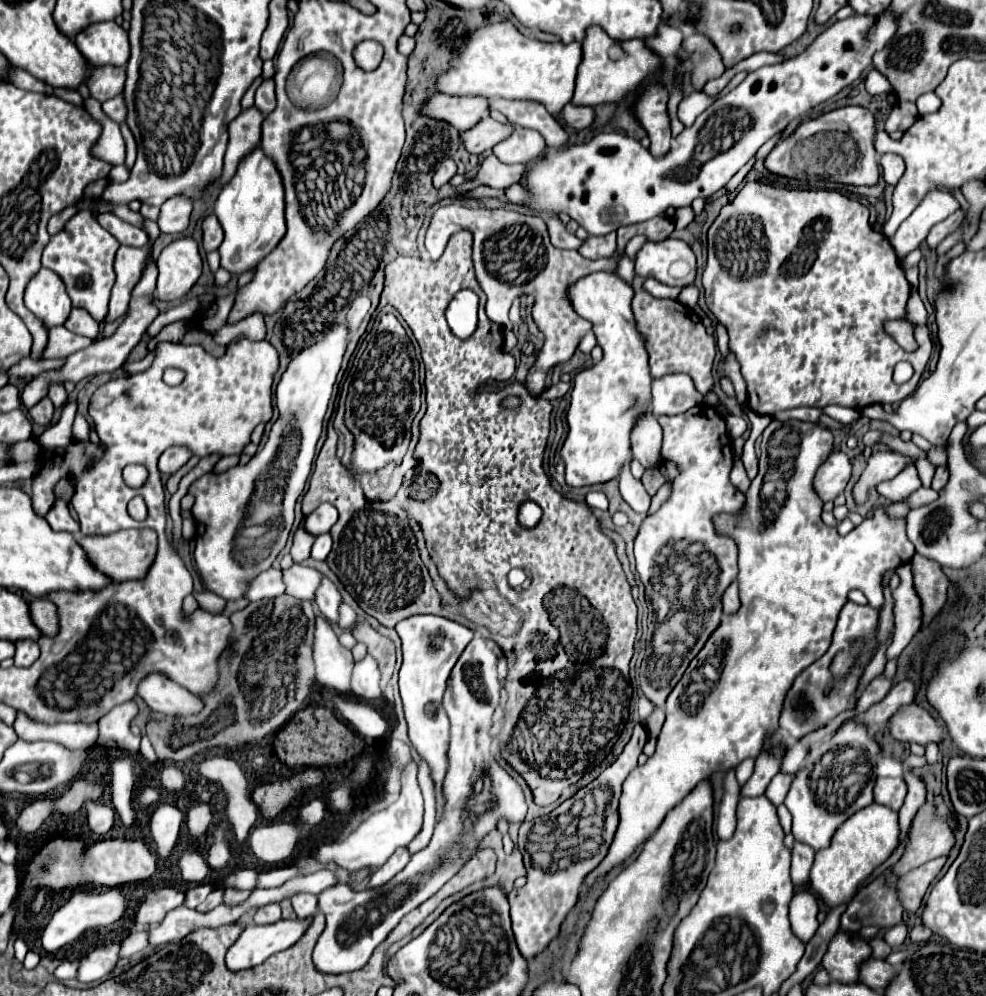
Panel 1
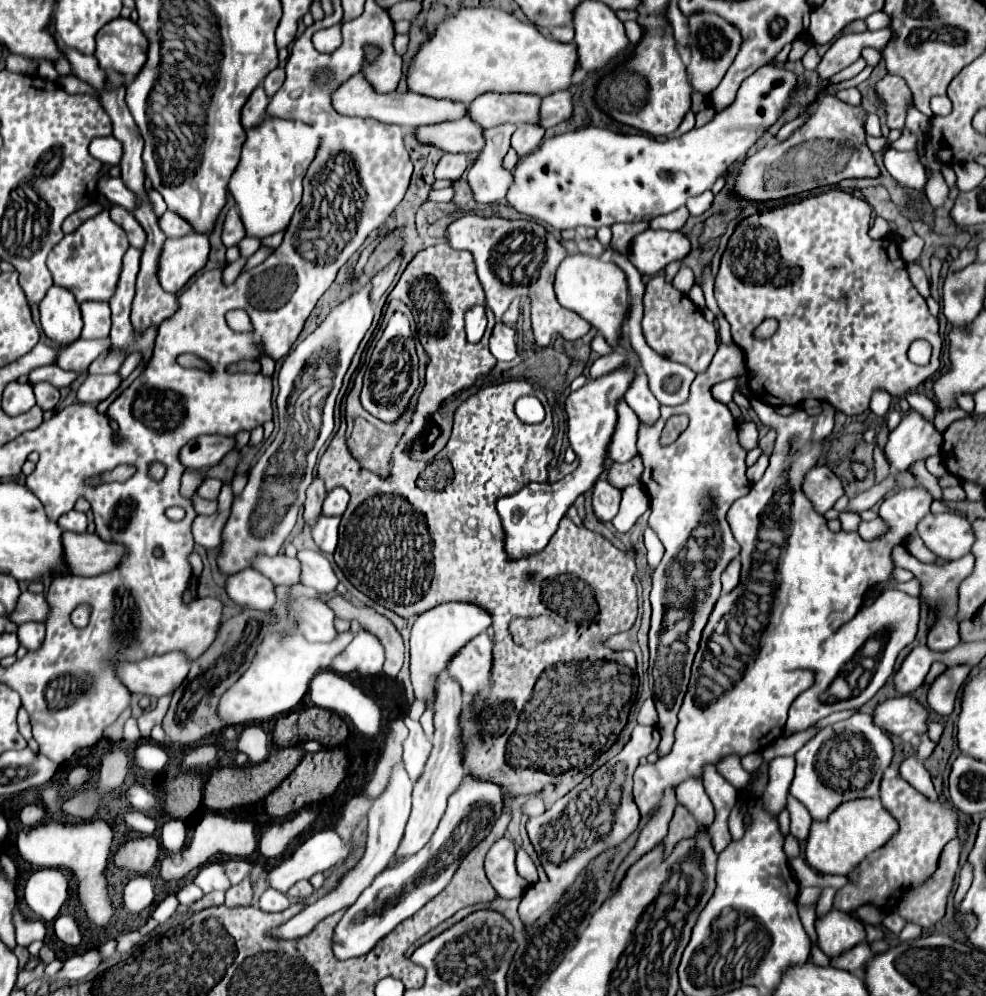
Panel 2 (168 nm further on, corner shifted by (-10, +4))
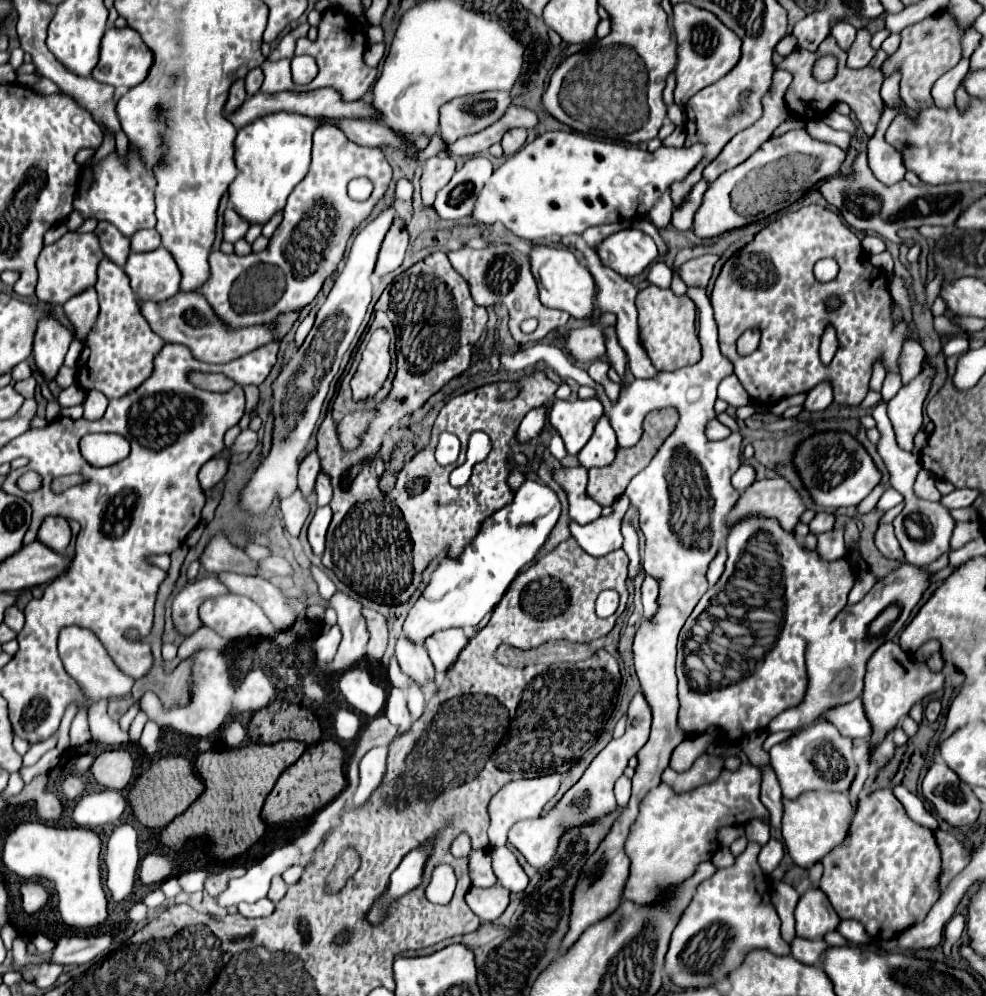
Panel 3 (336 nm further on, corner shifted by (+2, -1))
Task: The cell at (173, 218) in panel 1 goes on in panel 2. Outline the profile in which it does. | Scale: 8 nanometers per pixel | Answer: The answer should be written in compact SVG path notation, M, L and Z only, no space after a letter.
M166 211L160 217L160 229L166 233L166 237L182 237L192 233L192 225L188 225L188 221L184 221L184 217L180 217L178 213Z

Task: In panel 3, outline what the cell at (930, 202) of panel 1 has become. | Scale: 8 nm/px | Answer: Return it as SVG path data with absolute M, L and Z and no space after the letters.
M894 70L890 76L886 76L886 78L884 78L880 94L882 94L882 100L884 100L886 104L892 104L892 106L894 106L896 102L900 102L898 82L900 82L900 72L898 72L898 70Z

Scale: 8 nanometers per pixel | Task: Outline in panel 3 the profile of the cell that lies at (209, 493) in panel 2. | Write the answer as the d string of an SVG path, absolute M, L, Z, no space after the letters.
M216 456L216 458L208 460L208 462L200 468L200 474L198 474L198 480L200 480L202 490L208 490L208 488L212 488L216 482L220 482L220 480L224 478L226 470L228 470L228 458Z

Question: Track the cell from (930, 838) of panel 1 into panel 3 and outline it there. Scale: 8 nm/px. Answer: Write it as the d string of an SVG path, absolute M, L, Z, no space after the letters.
M890 788L876 790L868 796L868 800L862 800L858 804L848 828L848 838L836 846L832 854L826 854L822 858L822 864L824 874L820 878L820 890L828 896L836 914L840 918L856 918L864 924L868 936L872 938L892 940L910 926L920 924L936 898L940 898L938 876L942 870L942 858L934 832L910 820L904 806Z

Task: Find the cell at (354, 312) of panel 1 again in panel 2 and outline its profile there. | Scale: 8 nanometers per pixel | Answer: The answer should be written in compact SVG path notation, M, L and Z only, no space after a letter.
M400 257L394 259L390 265L385 266L372 278L370 298L373 304L379 301L393 283L396 271L398 271L398 263L400 263Z

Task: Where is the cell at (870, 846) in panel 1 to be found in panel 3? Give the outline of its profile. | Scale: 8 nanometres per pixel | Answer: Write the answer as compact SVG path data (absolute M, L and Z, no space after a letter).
M808 790L800 794L800 798L788 800L782 798L784 814L782 814L782 838L788 848L792 860L810 868L814 862L822 860L832 848L836 848L848 834L848 820L854 814L854 808L846 794L840 792L824 792L824 790Z

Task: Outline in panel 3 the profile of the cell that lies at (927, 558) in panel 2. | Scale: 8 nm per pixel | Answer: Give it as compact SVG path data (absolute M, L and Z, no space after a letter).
M880 524L878 526L878 530L874 532L874 544L876 544L876 548L880 550L882 556L886 556L890 560L904 562L904 552L902 552L900 544L896 542L892 524Z

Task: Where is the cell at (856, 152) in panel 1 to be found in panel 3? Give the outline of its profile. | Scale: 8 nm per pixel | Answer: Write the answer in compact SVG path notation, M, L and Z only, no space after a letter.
M794 130L782 138L770 138L746 162L720 174L708 186L702 204L694 214L694 234L700 240L708 240L768 218L802 198L802 194L816 182L838 174L844 158L846 152L842 148L814 140L806 130Z

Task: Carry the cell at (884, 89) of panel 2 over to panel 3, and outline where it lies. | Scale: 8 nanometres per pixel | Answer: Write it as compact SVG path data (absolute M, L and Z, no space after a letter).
M828 36L828 38L822 42L822 46L820 46L818 52L820 52L820 54L834 54L834 56L838 58L838 74L836 74L836 78L830 80L828 84L820 84L820 82L816 82L816 80L812 78L810 70L812 70L812 64L814 64L814 54L808 52L808 50L804 50L804 48L796 48L796 50L790 52L780 64L774 64L778 70L788 70L788 72L792 74L792 82L790 82L790 86L788 86L788 90L786 90L786 96L784 96L788 112L790 112L794 118L802 120L802 110L814 110L816 114L812 114L812 118L818 118L818 120L820 120L826 112L830 112L830 108L832 108L834 104L846 102L846 104L852 108L852 112L854 112L858 124L862 126L862 130L864 130L868 136L872 136L874 130L876 130L878 118L880 118L880 114L882 114L882 106L884 106L884 102L882 102L882 98L880 98L880 86L882 86L882 80L884 80L882 70L880 70L880 68L872 68L872 66L866 66L866 68L860 68L860 70L850 70L850 68L846 66L846 52L838 46L838 42L836 42L832 36Z

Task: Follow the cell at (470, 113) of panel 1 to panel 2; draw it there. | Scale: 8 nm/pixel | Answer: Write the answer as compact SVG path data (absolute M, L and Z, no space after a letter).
M354 75L352 79L348 79L344 85L340 85L340 89L332 95L332 105L338 113L342 115L356 115L356 117L372 117L384 123L396 123L402 125L404 129L410 127L420 127L420 125L436 125L440 121L456 121L460 117L468 115L468 109L464 103L456 103L456 101L448 101L448 99L434 99L434 97L424 97L418 93L386 93L386 95L378 95L374 93L374 89L370 87L370 83L362 77L362 75Z

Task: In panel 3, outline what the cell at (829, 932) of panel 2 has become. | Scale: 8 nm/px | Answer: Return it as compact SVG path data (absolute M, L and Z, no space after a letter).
M816 886L806 888L806 892L800 896L794 916L796 916L796 936L808 940L824 936L826 932L836 930L836 926L840 924L840 918L832 910L826 894Z

